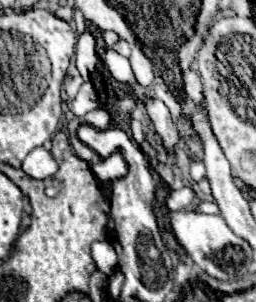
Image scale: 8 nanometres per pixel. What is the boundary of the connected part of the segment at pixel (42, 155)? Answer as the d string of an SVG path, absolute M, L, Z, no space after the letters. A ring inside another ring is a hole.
M38 146L34 148L24 164L22 164L22 170L30 176L30 178L36 178L36 180L44 180L44 178L50 178L54 176L54 172L58 172L58 164L52 156L50 150L46 150L44 146Z

